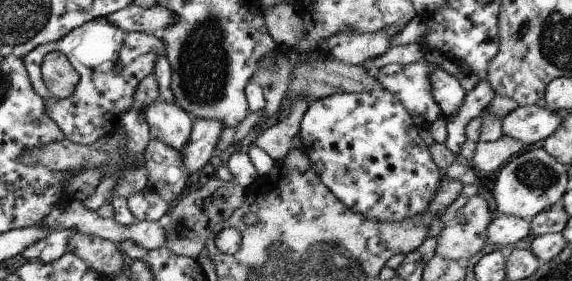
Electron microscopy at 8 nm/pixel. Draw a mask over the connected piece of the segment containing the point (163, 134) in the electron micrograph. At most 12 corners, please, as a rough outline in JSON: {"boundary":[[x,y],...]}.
{"boundary":[[155,98],[135,111],[151,139],[181,153],[194,124],[176,104]]}

